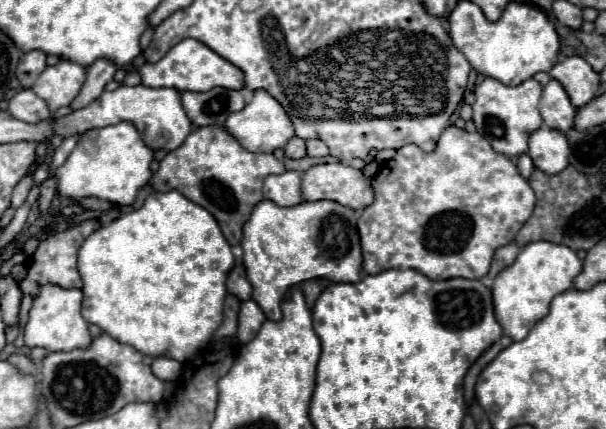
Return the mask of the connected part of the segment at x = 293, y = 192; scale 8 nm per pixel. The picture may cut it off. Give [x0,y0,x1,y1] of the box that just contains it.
[264,172,302,206]

